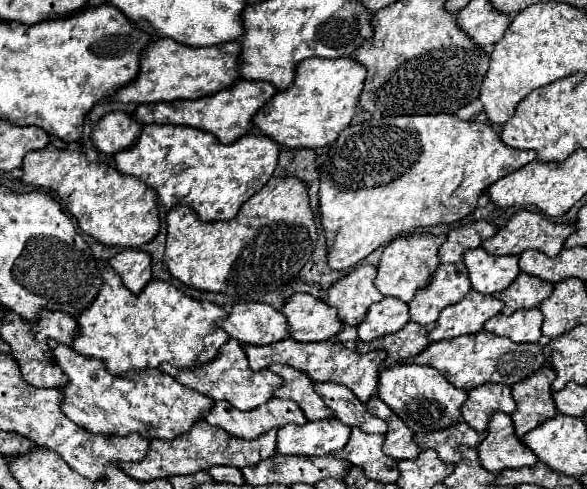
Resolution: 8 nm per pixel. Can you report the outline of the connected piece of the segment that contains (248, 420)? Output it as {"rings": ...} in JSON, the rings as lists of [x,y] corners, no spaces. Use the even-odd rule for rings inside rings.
{"rings":[[[269,399],[267,403],[251,411],[239,411],[225,401],[215,401],[211,411],[207,411],[203,419],[239,439],[255,439],[263,431],[269,431],[273,427],[285,427],[289,423],[307,423],[303,411],[291,399]]]}

